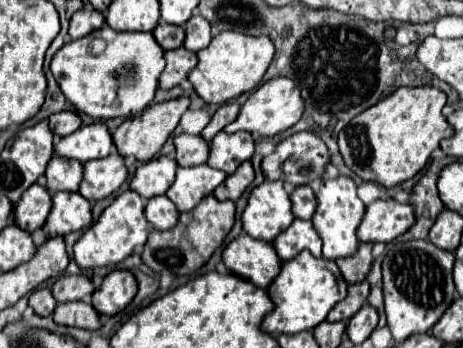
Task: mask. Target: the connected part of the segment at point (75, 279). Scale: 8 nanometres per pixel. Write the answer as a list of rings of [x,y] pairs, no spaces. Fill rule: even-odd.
[[[64,275],[56,279],[52,287],[52,295],[56,297],[58,303],[88,299],[92,293],[94,293],[94,285],[86,275]]]

